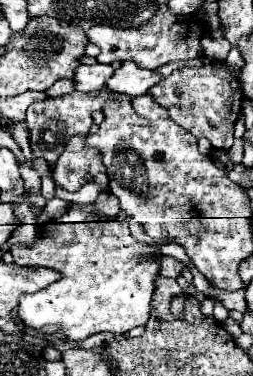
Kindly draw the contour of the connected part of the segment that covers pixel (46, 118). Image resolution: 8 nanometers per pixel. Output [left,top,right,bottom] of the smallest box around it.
[26,90,110,166]

